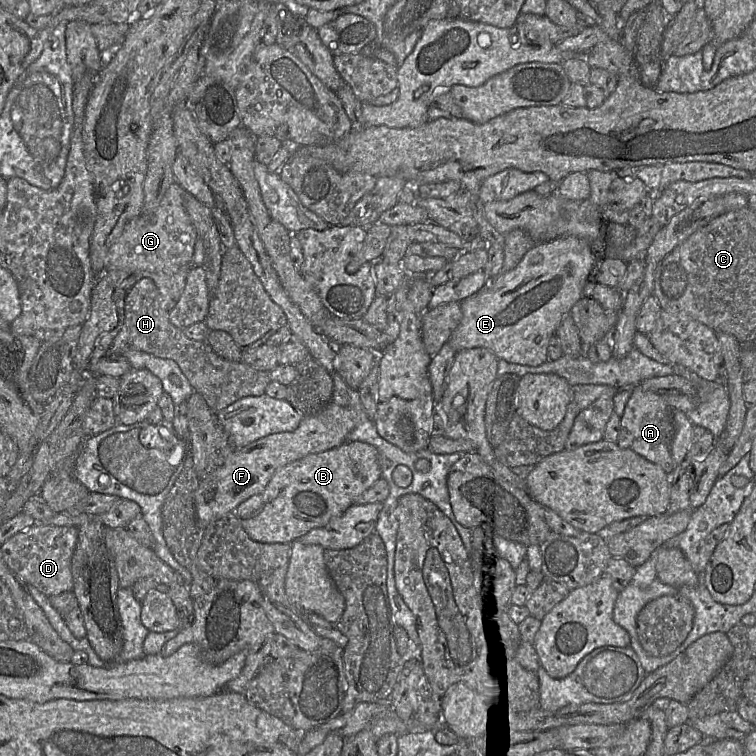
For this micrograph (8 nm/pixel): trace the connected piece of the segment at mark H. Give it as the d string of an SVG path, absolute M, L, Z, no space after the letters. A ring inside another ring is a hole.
M138 271L131 273L130 276L140 282L126 298L124 322L112 342L109 355L123 355L127 351L138 350L174 360L195 391L203 396L208 406L216 413L243 397L261 396L265 393L271 381L269 372L258 370L243 362L224 359L207 341L190 339L184 330L171 323L170 312L161 306L159 290L154 279L151 278L151 276L159 275Z

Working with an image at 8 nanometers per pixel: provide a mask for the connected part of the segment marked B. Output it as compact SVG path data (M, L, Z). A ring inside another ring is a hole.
M346 441L335 448L309 454L279 468L265 489L242 502L235 514L252 540L266 544L292 543L311 529L324 527L332 518L341 515L380 477L376 448L361 441Z

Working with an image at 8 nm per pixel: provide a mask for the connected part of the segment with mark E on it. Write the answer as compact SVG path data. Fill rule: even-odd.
M576 236L536 243L513 269L460 301L462 318L447 342L456 352L487 348L510 363L538 366L546 362L549 341L563 317L584 297L584 285L598 258L597 250Z

